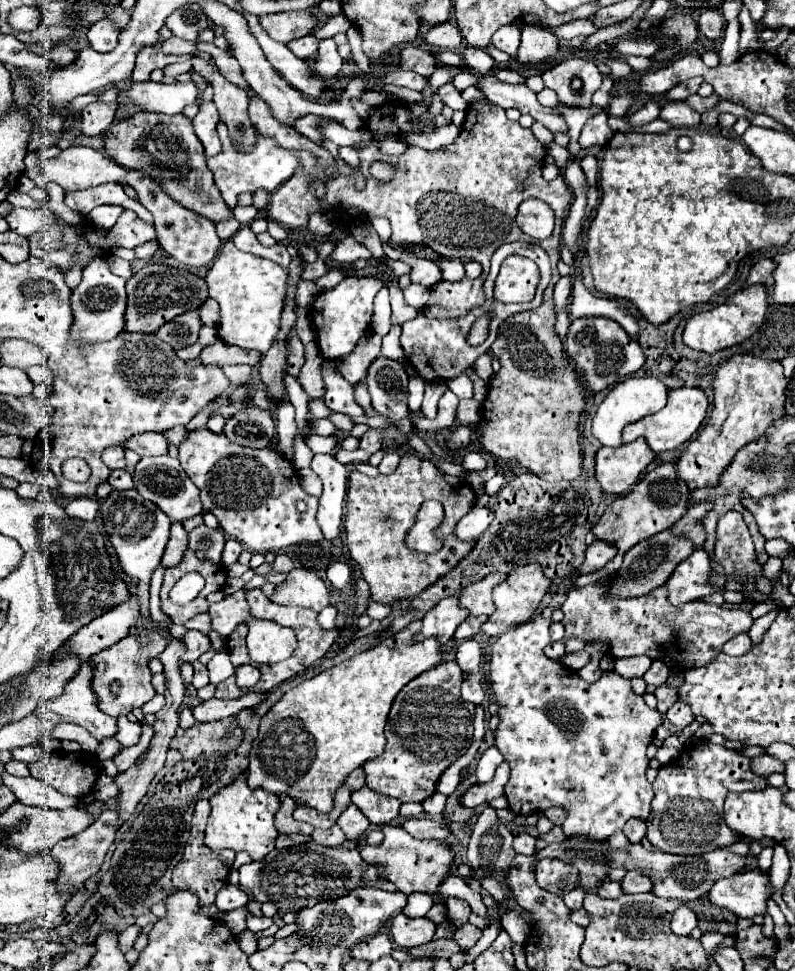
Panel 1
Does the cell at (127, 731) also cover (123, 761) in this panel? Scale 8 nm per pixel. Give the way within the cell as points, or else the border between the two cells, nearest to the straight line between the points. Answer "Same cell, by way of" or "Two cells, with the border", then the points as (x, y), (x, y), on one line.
Two cells, with the border (121, 747), (131, 747), (139, 742), (142, 733), (142, 725)

